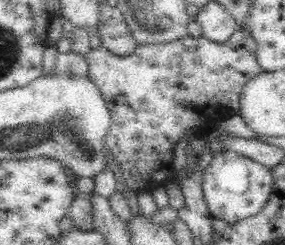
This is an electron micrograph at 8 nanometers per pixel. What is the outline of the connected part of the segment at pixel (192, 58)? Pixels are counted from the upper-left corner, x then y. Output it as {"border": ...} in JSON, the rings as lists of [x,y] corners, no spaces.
{"border":[[[239,28],[225,43],[187,34],[169,43],[138,45],[128,56],[116,56],[101,44],[87,52],[87,76],[98,87],[110,111],[110,126],[103,141],[120,165],[128,188],[140,191],[152,182],[172,180],[177,172],[172,165],[176,142],[182,137],[188,139],[193,133],[203,136],[212,123],[226,114],[238,113],[238,100],[244,84],[263,72],[256,51],[256,39],[246,28]]]}

